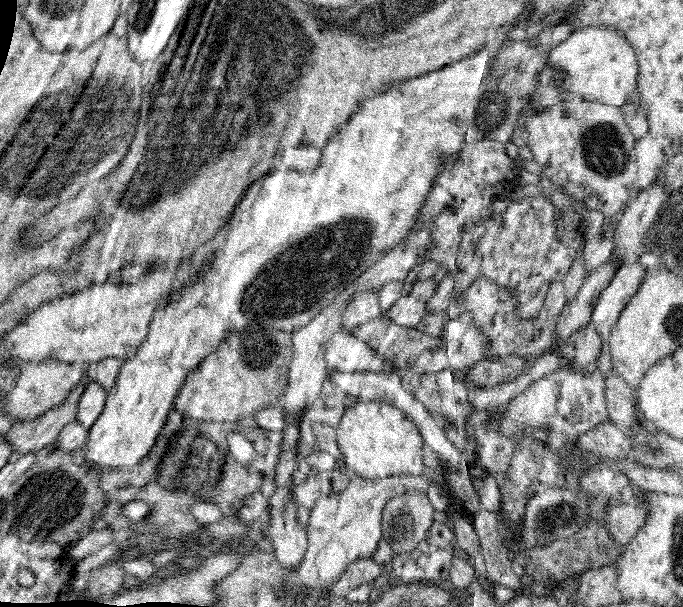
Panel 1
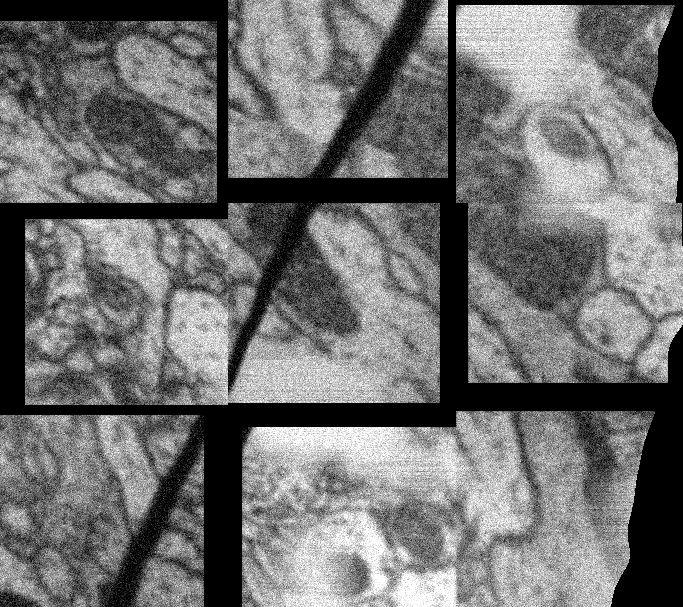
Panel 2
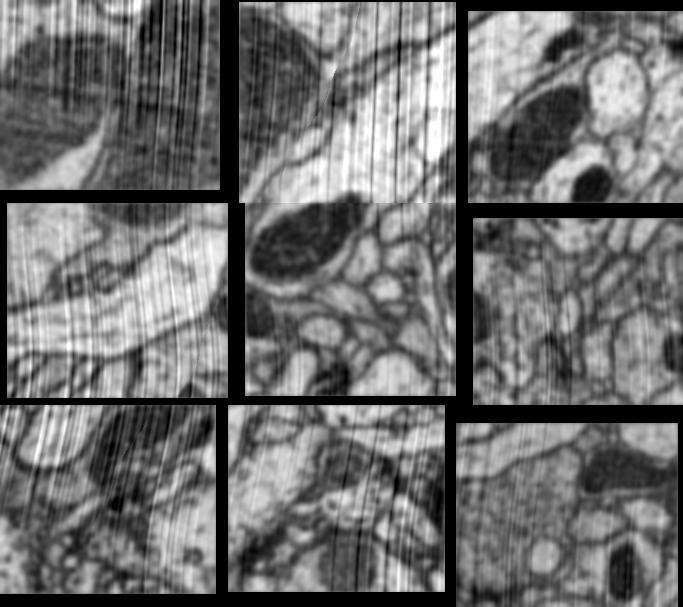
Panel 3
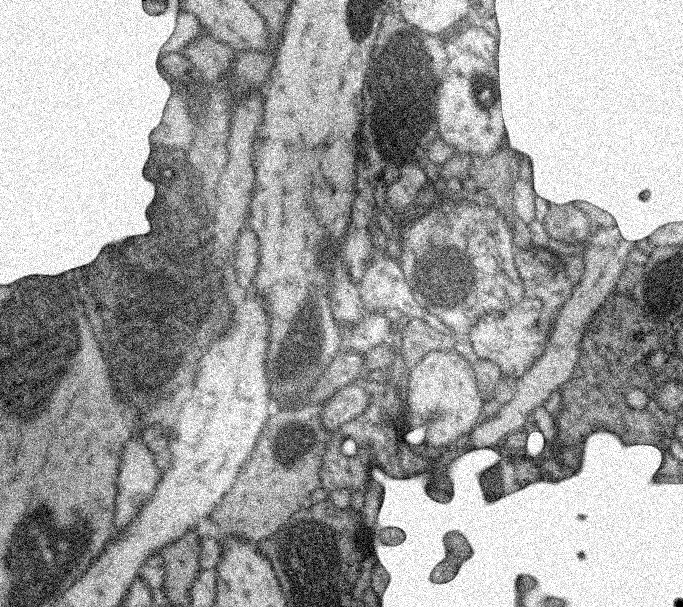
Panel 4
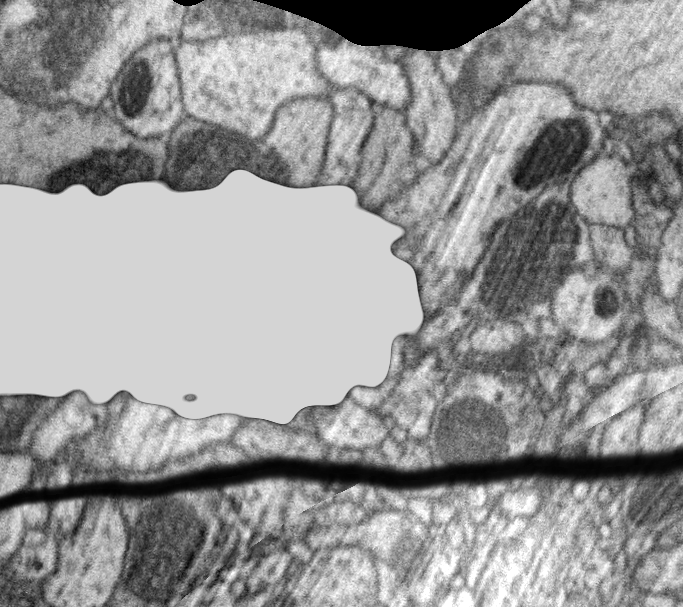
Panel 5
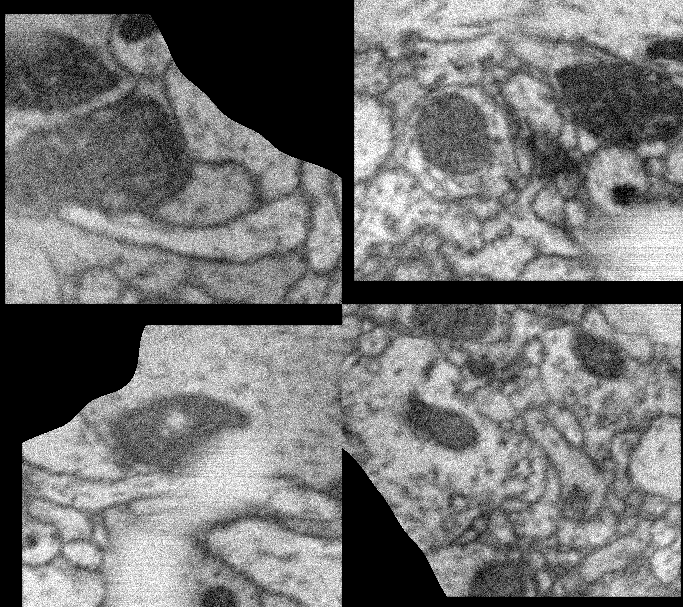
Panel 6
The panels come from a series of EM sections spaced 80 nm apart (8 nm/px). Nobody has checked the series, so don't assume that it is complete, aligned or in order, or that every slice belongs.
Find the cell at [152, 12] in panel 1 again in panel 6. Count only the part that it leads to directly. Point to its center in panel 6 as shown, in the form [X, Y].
[148, 34]

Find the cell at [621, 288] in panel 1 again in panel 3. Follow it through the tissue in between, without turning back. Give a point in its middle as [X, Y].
[596, 352]

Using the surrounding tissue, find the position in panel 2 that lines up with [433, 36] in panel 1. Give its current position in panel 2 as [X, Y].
[548, 441]

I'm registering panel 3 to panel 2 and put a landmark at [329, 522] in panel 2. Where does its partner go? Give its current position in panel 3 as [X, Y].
[544, 225]

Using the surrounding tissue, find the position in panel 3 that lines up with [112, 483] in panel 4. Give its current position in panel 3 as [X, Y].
[61, 273]

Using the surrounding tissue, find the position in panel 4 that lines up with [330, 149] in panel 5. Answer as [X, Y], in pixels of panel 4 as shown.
[186, 111]

